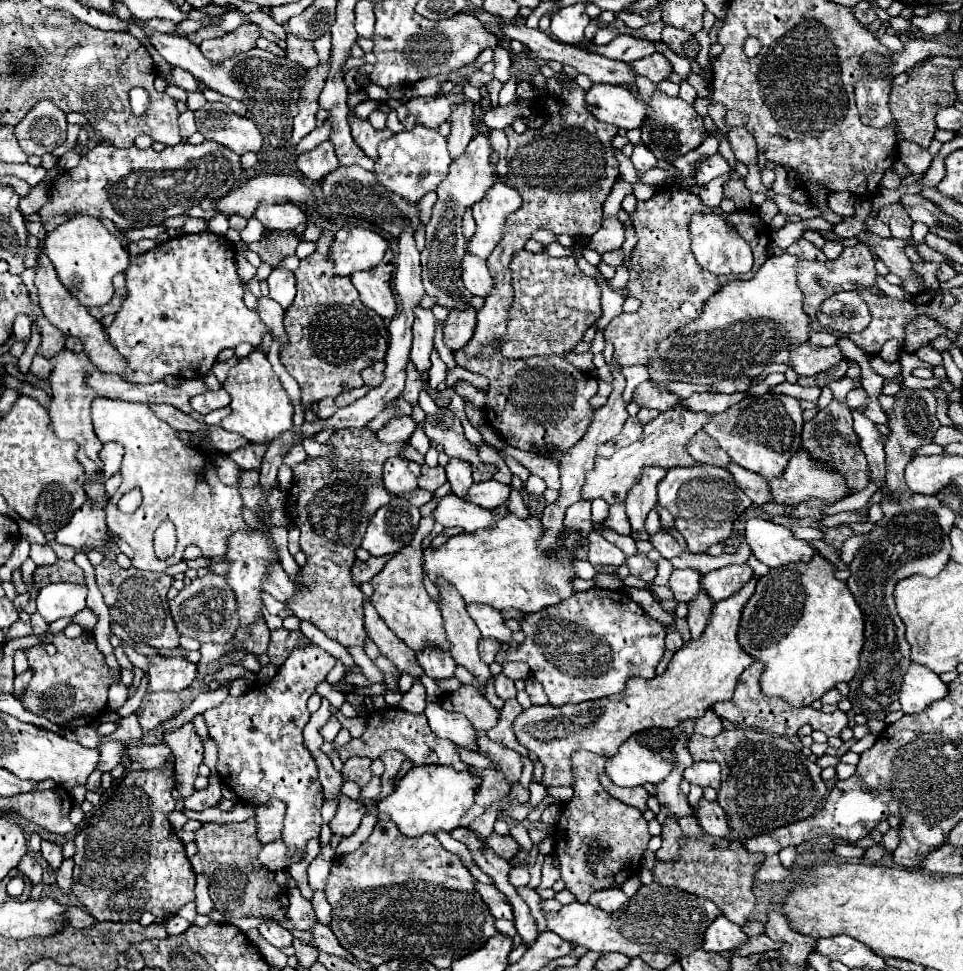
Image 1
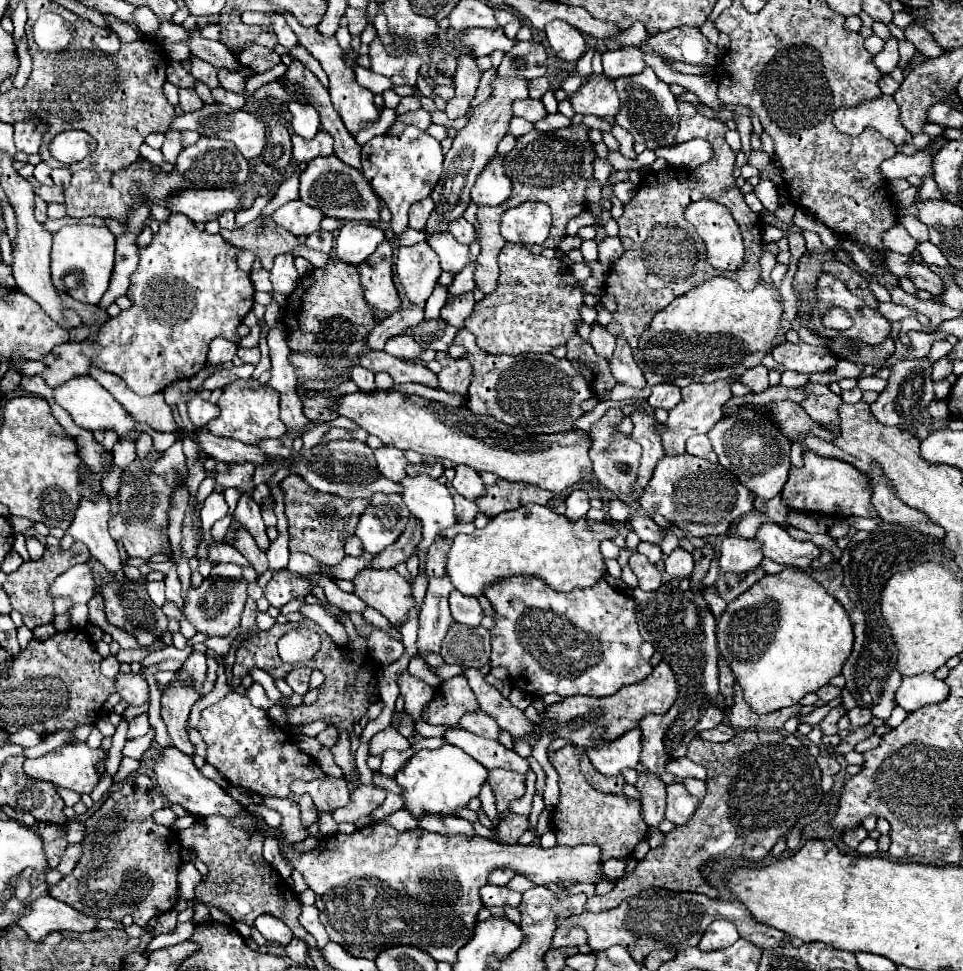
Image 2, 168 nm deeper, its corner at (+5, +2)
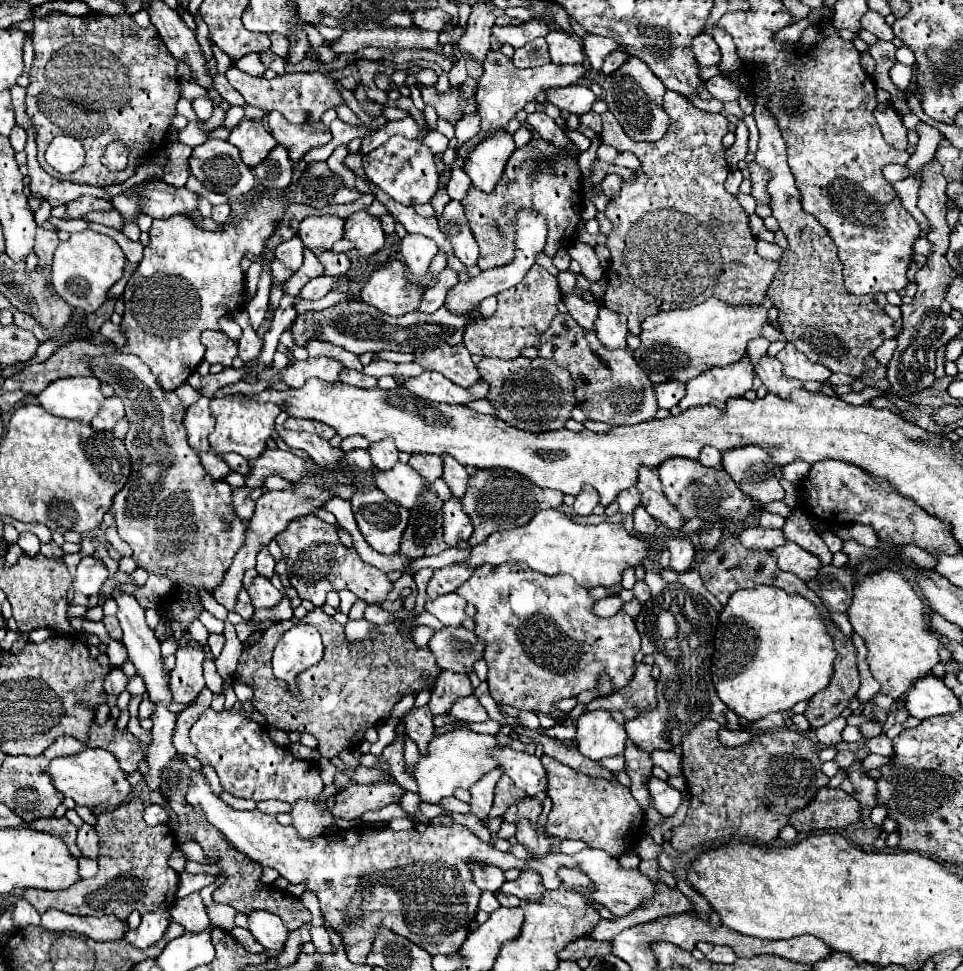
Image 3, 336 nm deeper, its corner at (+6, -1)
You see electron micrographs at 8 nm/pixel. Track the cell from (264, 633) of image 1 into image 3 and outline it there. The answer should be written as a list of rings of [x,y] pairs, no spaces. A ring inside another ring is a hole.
[[[242,587],[240,593],[238,593],[238,601],[236,601],[234,611],[236,611],[240,617],[244,617],[244,619],[252,619],[252,615],[254,615],[254,607],[250,605],[250,597],[248,597],[248,593],[246,593],[244,587]]]

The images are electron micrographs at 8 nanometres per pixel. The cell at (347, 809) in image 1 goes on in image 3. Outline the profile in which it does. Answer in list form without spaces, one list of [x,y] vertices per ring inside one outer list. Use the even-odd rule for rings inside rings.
[[[378,781],[368,785],[350,783],[336,795],[336,803],[332,807],[334,817],[342,819],[358,819],[362,813],[370,809],[380,809],[390,803],[400,803],[400,797],[406,791],[396,781]]]

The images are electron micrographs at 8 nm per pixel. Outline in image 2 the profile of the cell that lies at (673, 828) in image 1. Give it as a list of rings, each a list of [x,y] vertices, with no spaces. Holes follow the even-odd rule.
[[[641,764],[637,766],[637,772],[637,790],[641,792],[643,820],[649,828],[657,828],[665,820],[665,784],[659,778],[651,778],[651,774],[643,774]]]

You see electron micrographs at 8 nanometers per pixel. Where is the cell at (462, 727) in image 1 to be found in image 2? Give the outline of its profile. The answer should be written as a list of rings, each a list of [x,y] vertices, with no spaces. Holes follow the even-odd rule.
[[[447,728],[443,738],[465,750],[469,756],[473,756],[477,762],[481,762],[487,770],[493,768],[505,768],[505,770],[515,770],[519,774],[525,774],[529,770],[529,762],[521,758],[517,752],[507,750],[501,742],[497,740],[487,740],[479,738],[465,728]]]

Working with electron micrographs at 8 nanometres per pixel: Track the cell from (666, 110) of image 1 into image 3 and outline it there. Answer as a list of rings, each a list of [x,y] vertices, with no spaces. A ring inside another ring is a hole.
[[[628,57],[622,67],[618,67],[614,73],[606,75],[602,79],[602,91],[604,101],[608,103],[608,109],[614,113],[618,123],[624,127],[626,135],[634,141],[658,141],[670,123],[670,117],[662,109],[662,95],[666,87],[658,77],[648,69],[644,61],[638,57]]]

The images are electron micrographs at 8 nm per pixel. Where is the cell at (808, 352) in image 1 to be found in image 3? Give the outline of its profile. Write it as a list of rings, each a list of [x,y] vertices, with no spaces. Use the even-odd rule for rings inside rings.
[[[786,343],[786,347],[776,355],[776,359],[780,359],[780,363],[784,365],[784,375],[792,379],[800,379],[800,381],[812,379],[812,381],[824,383],[832,375],[830,369],[826,369],[820,363],[812,363],[804,353],[796,351],[794,345],[790,343]]]

